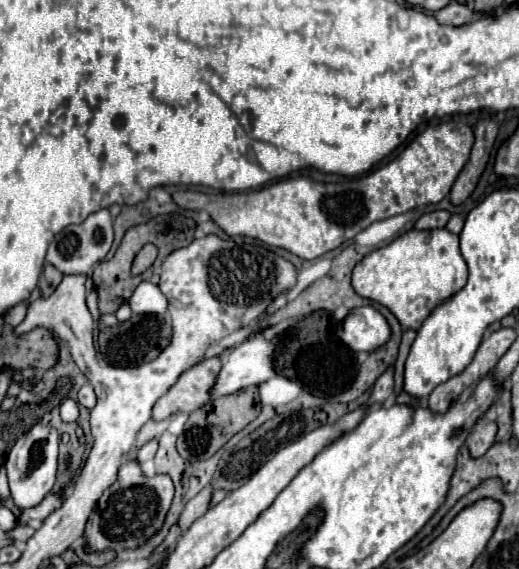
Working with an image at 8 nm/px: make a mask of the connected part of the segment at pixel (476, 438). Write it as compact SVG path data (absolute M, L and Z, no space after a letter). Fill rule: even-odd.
M478 419L474 429L470 431L470 435L466 437L466 445L470 449L470 455L472 457L484 455L484 451L488 451L488 447L494 443L496 431L498 431L496 423L486 423L486 421Z

